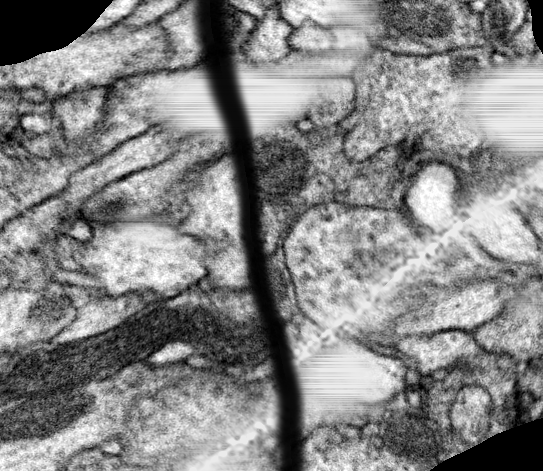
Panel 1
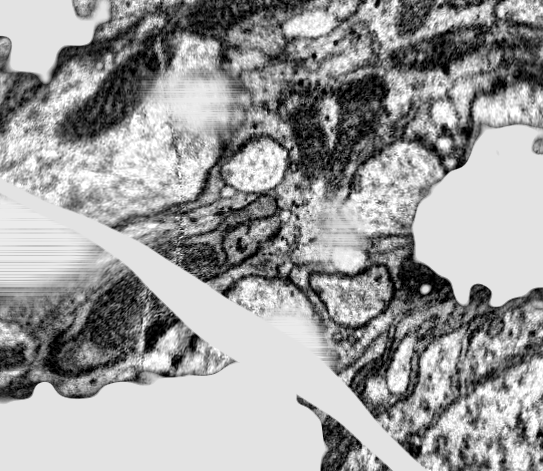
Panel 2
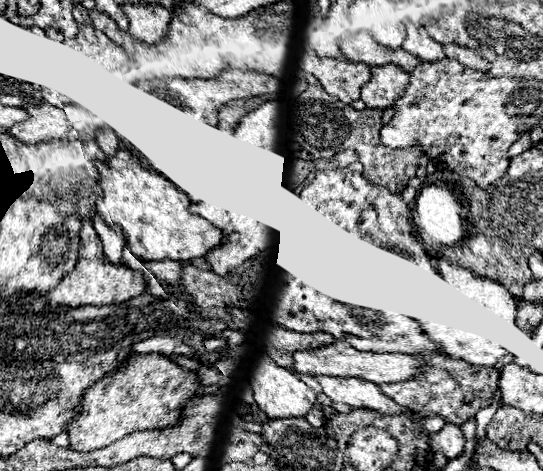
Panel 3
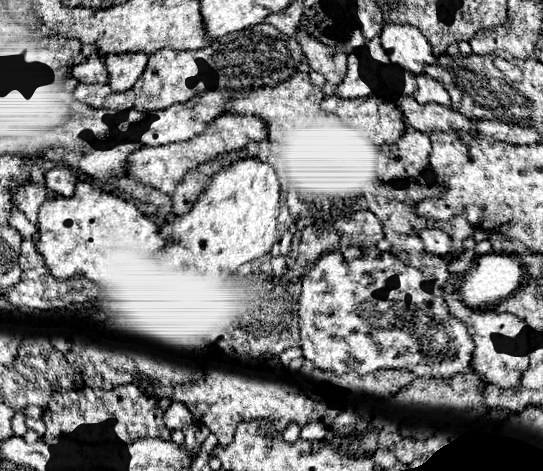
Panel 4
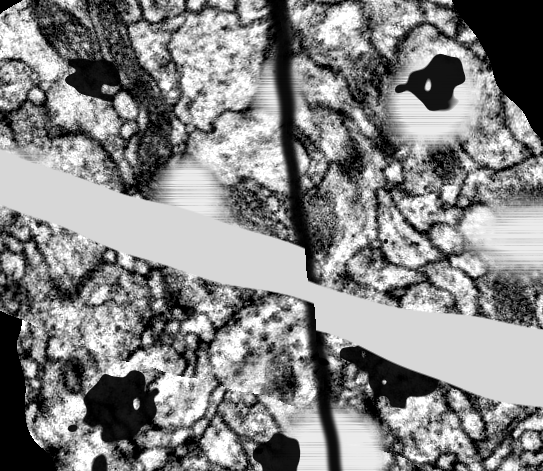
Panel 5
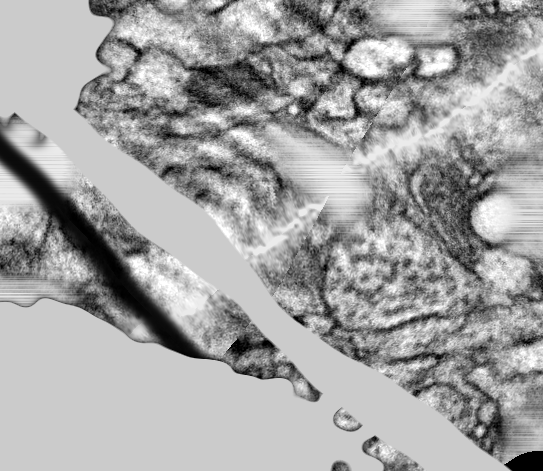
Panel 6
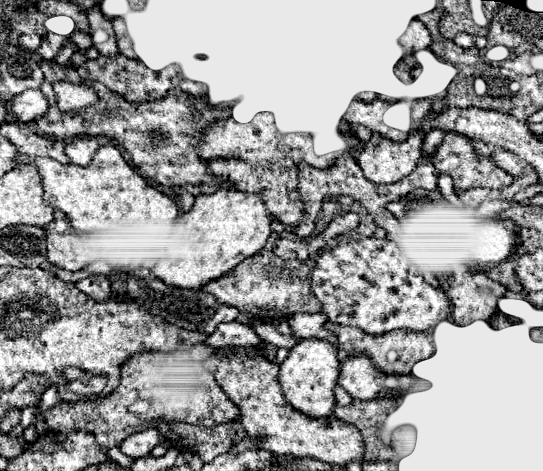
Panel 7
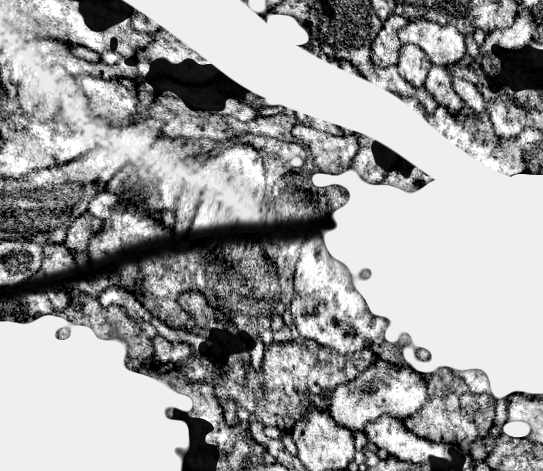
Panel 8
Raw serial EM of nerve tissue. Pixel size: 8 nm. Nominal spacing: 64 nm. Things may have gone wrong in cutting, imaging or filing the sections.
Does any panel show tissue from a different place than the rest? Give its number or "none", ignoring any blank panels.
2

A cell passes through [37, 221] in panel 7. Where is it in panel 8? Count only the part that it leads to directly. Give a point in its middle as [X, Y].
[4, 263]

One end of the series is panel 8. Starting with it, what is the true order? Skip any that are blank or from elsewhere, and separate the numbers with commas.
8, 3, 1, 4, 5, 6, 7

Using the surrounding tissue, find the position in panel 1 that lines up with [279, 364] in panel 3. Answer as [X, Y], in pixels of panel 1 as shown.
[369, 347]

